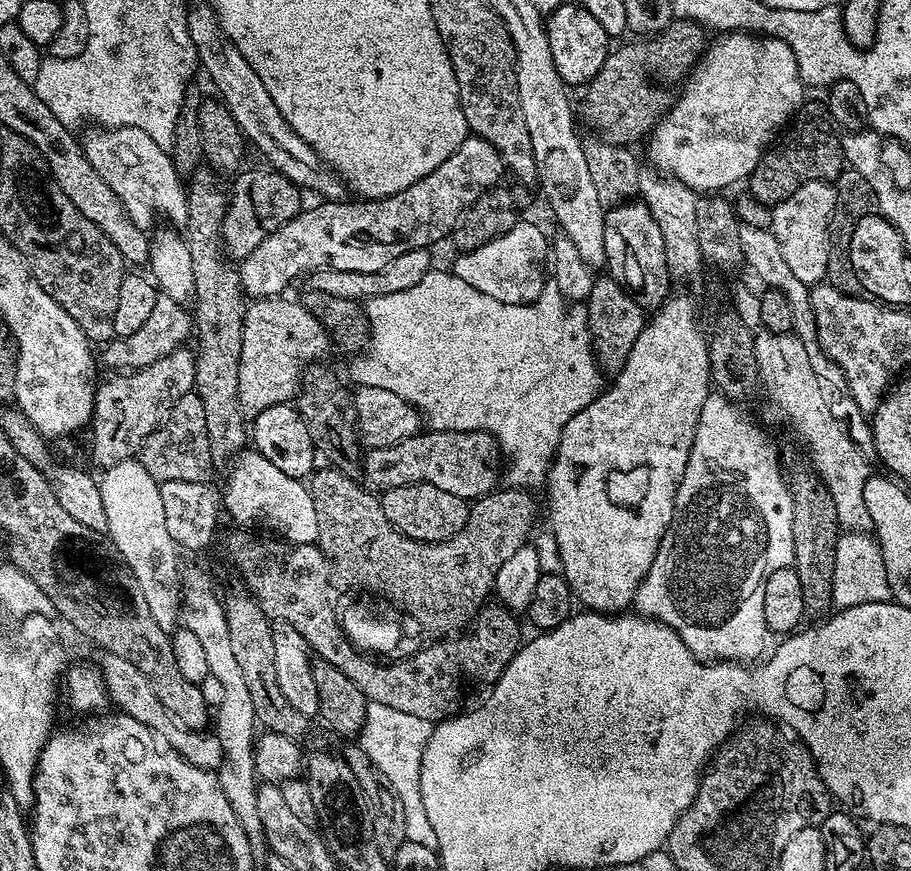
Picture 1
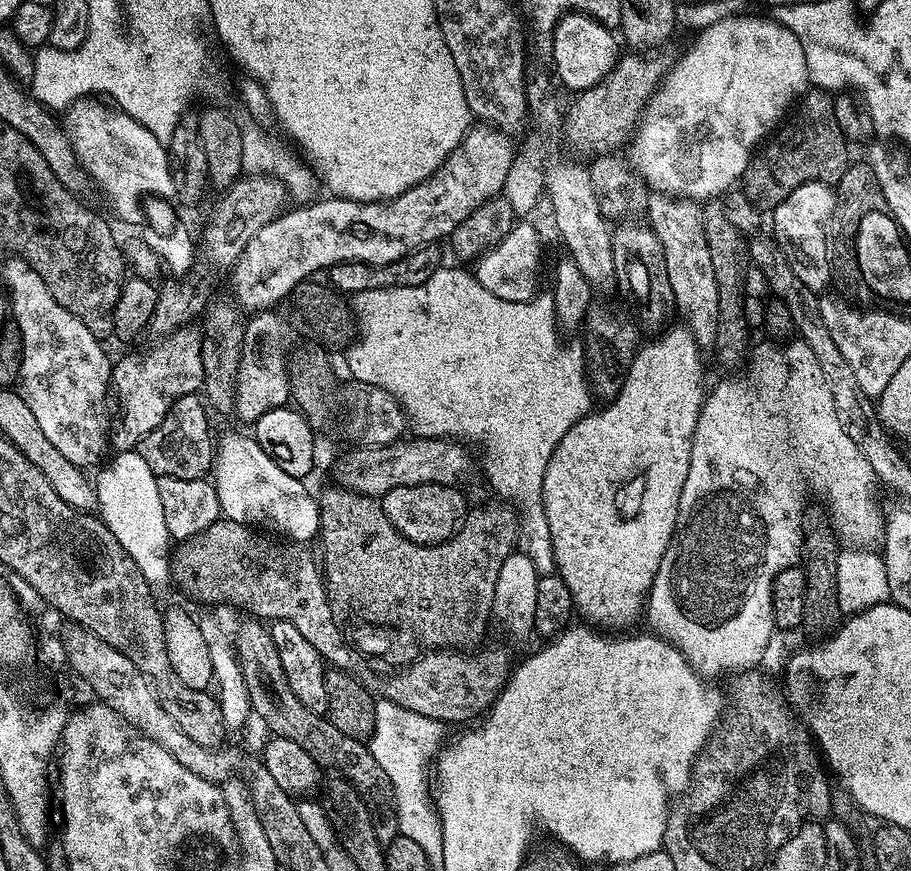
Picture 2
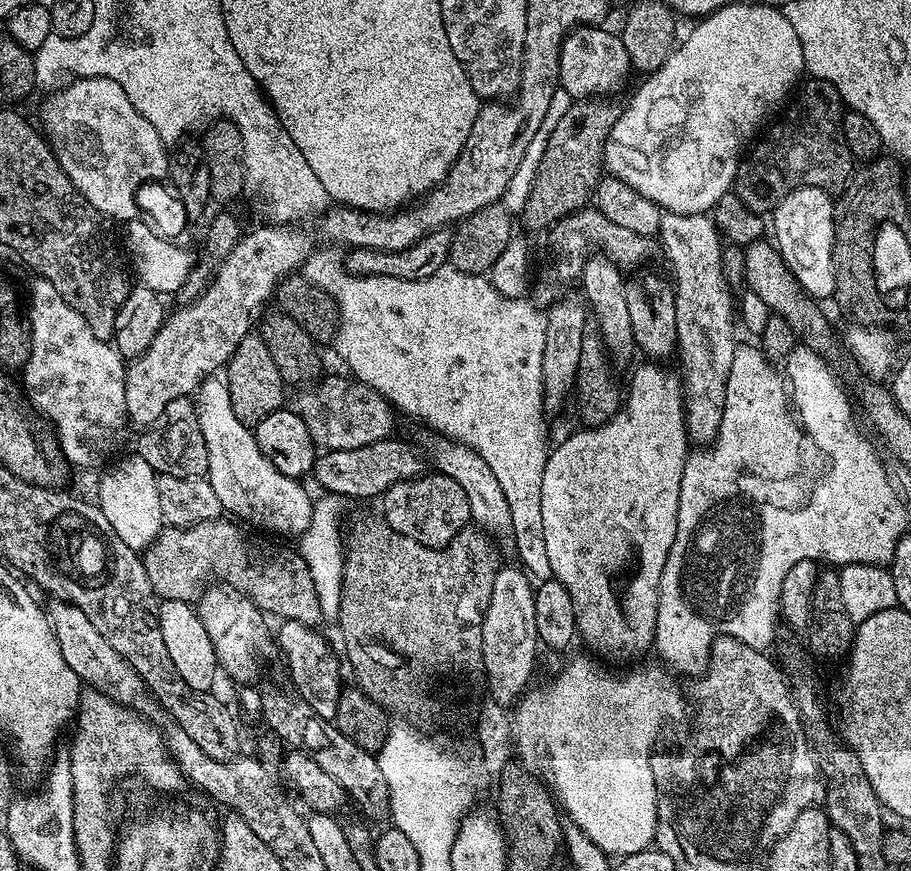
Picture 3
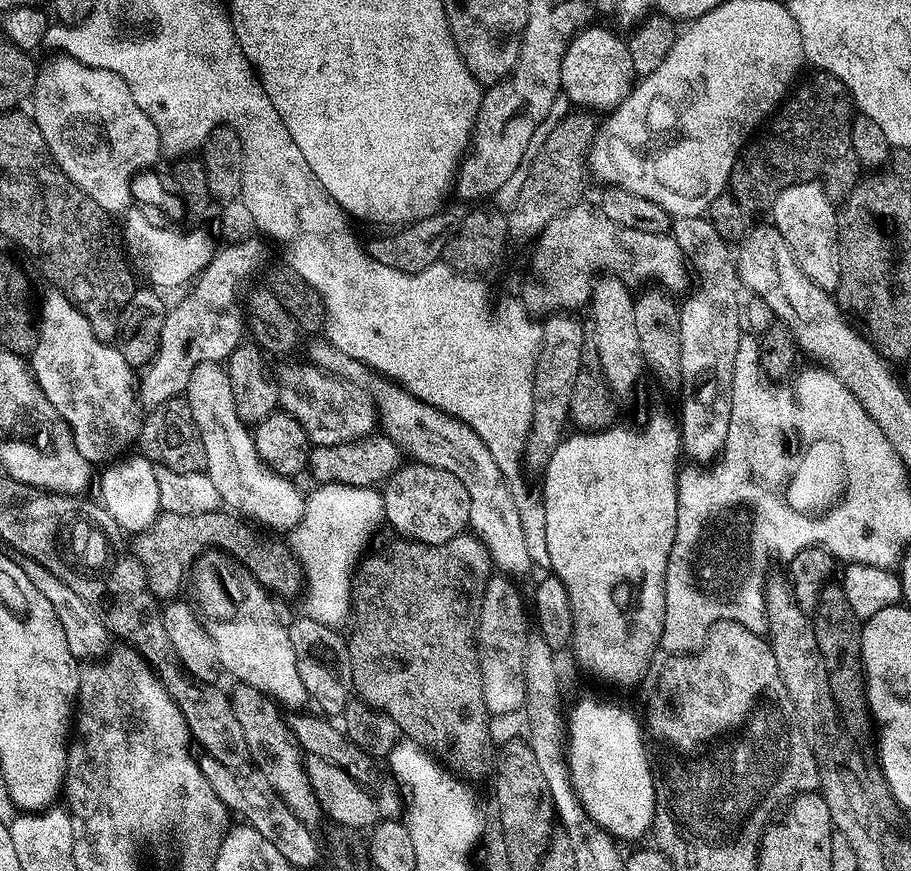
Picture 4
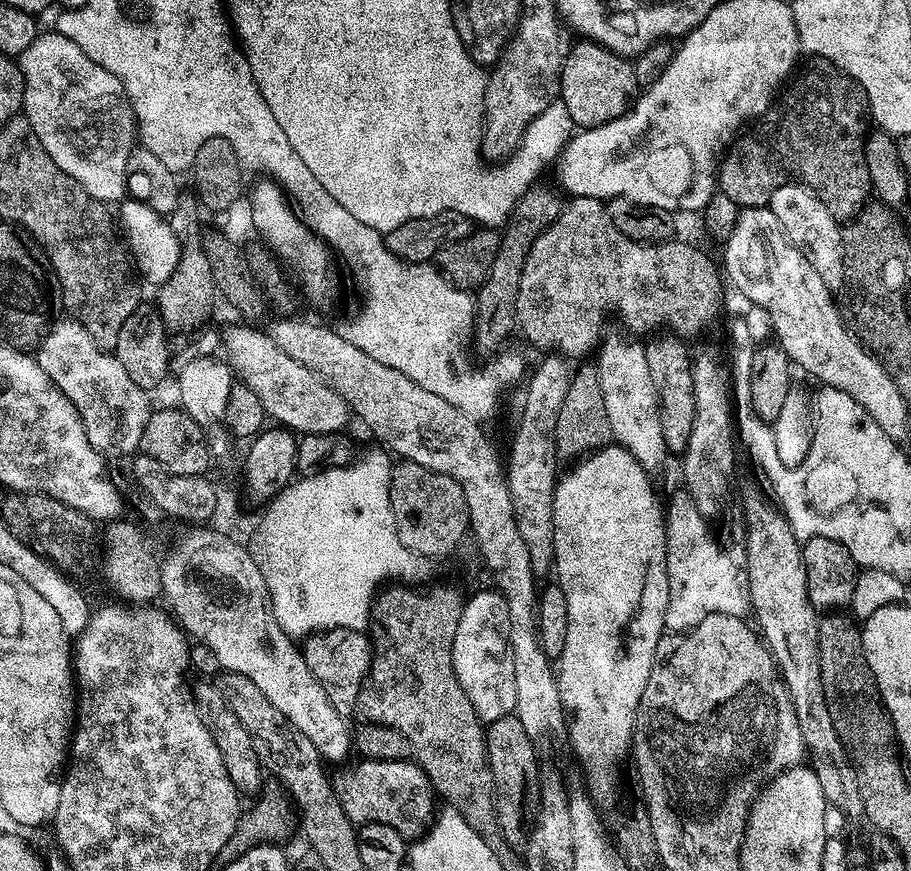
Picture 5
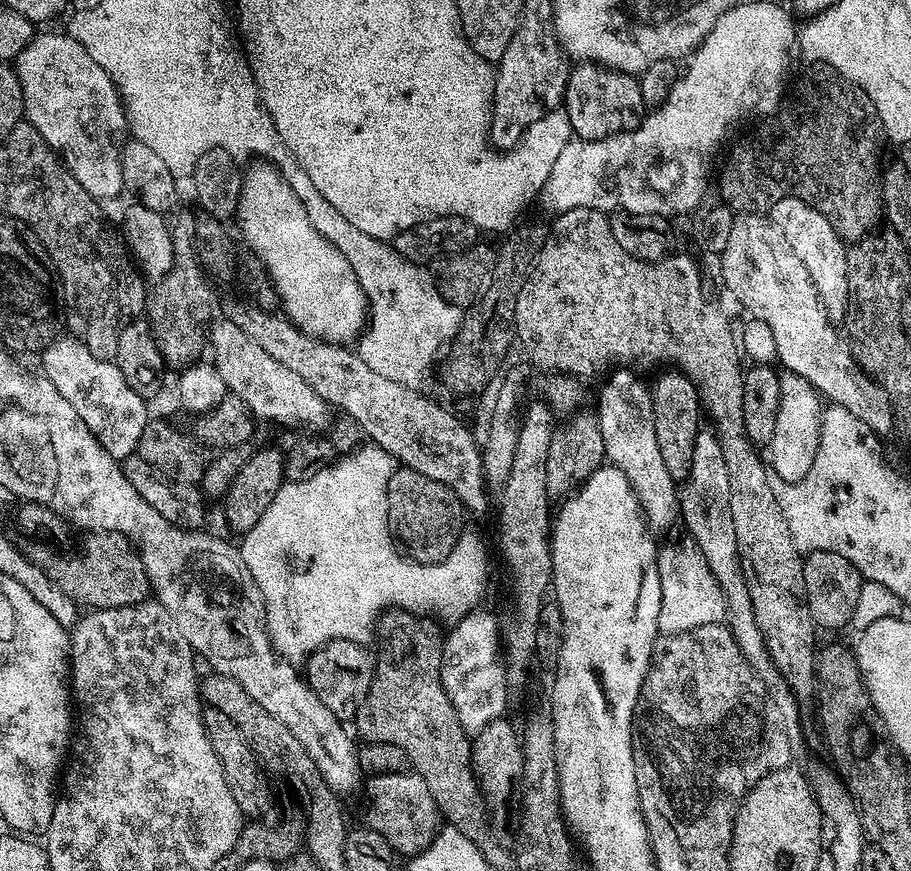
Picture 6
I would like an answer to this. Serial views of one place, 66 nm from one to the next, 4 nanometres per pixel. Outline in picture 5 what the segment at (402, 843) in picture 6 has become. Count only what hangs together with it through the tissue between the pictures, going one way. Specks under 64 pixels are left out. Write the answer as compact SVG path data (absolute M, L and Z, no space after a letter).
M361 759L360 765L345 780L336 780L334 789L346 818L354 826L365 824L384 824L393 828L405 841L412 842L423 837L433 819L433 791L428 779L415 763L407 759L367 760Z

